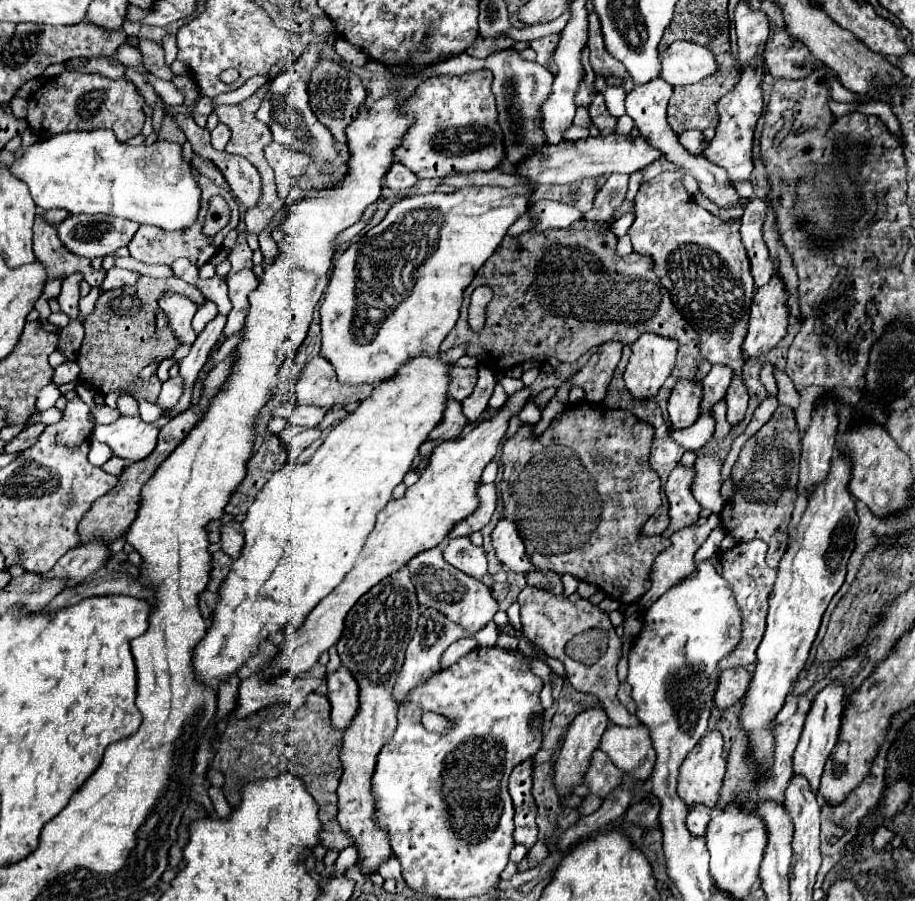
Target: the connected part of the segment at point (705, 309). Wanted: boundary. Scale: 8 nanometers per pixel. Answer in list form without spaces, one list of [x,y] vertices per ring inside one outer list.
[[[663,172],[655,176],[653,180],[647,180],[641,184],[637,196],[635,196],[635,210],[637,218],[629,228],[629,236],[633,242],[633,250],[643,256],[651,256],[653,260],[653,272],[663,282],[663,286],[669,290],[673,304],[685,320],[695,326],[699,340],[701,340],[701,356],[709,360],[711,364],[727,364],[735,370],[737,376],[733,376],[729,388],[727,388],[727,422],[731,426],[741,424],[747,412],[749,392],[745,386],[745,380],[741,378],[743,372],[743,356],[741,356],[741,344],[747,334],[747,322],[749,322],[749,302],[753,300],[753,278],[749,272],[749,258],[745,252],[745,246],[741,242],[739,234],[739,220],[735,222],[721,222],[717,216],[701,208],[689,198],[689,192],[683,186],[679,172]]]

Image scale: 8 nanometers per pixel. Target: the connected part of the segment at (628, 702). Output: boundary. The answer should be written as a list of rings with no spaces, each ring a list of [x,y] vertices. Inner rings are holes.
[[[623,682],[623,684],[619,686],[617,698],[619,698],[619,702],[621,702],[631,714],[635,714],[635,704],[633,704],[633,700],[631,700],[631,686],[629,686],[627,682]]]

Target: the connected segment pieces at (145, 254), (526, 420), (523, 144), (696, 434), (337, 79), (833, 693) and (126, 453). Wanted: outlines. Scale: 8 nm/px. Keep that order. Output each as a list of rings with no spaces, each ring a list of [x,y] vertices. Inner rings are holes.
[[[193,166],[193,178],[195,178],[195,182],[197,182],[199,188],[201,188],[201,200],[199,200],[201,208],[199,208],[199,214],[197,214],[197,222],[191,224],[191,228],[175,230],[175,232],[161,230],[161,228],[157,228],[157,226],[139,226],[139,230],[135,232],[133,240],[129,242],[129,252],[131,252],[131,256],[133,256],[135,260],[145,262],[145,264],[167,264],[167,266],[169,266],[169,264],[173,264],[177,258],[187,258],[187,260],[193,262],[197,268],[201,268],[203,264],[207,264],[207,262],[221,250],[221,244],[223,244],[225,234],[227,234],[229,230],[233,230],[233,228],[237,226],[237,222],[239,222],[237,202],[235,202],[235,198],[231,196],[229,190],[223,190],[223,188],[215,186],[215,184],[213,184],[207,176],[203,176],[195,166]],[[213,194],[221,194],[221,196],[227,200],[227,204],[229,204],[229,208],[231,208],[231,220],[229,220],[229,226],[225,226],[225,230],[221,230],[219,234],[215,234],[215,236],[203,236],[203,234],[201,234],[201,226],[203,226],[203,218],[205,218],[205,210],[207,210],[207,200],[209,200]]]
[[[527,402],[525,408],[519,412],[519,420],[523,424],[537,424],[541,420],[541,410],[535,406],[535,402]]]
[[[503,50],[503,52],[491,54],[485,60],[471,58],[469,54],[459,54],[459,56],[449,58],[447,62],[441,62],[441,64],[432,65],[422,70],[415,77],[428,79],[436,75],[465,74],[465,72],[471,72],[471,70],[477,70],[477,68],[489,68],[495,76],[493,84],[491,84],[491,90],[495,94],[495,104],[497,104],[497,112],[499,112],[497,120],[499,120],[499,126],[503,130],[505,162],[507,162],[507,166],[515,168],[517,164],[525,162],[525,158],[531,158],[533,154],[537,154],[547,144],[543,126],[537,126],[535,120],[543,118],[541,106],[551,94],[553,76],[549,74],[547,68],[539,66],[537,62],[523,60],[517,50]]]
[[[703,412],[701,418],[693,426],[689,426],[685,430],[677,430],[677,434],[671,434],[671,438],[677,444],[681,444],[687,452],[699,452],[711,440],[713,430],[715,430],[713,414],[711,412]]]
[[[319,58],[319,62],[315,64],[315,68],[311,72],[309,84],[307,84],[309,104],[311,104],[313,114],[319,118],[321,124],[325,124],[331,130],[333,138],[343,144],[345,144],[345,126],[359,114],[359,108],[367,96],[363,84],[361,84],[361,78],[351,78],[351,76],[353,74],[345,66],[333,62],[329,58]]]
[[[831,684],[827,686],[823,692],[817,694],[813,708],[805,720],[805,728],[801,732],[801,740],[795,748],[793,754],[793,774],[807,778],[811,790],[817,794],[819,790],[819,782],[821,782],[821,774],[823,774],[823,766],[837,742],[839,736],[839,728],[841,728],[841,712],[843,712],[843,694],[845,688],[841,684]]]
[[[121,416],[109,426],[97,426],[93,438],[107,444],[113,450],[113,456],[127,460],[143,460],[151,454],[157,444],[159,428],[143,422],[139,416]]]

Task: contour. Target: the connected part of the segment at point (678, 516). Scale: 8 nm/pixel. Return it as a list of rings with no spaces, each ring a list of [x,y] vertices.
[[[677,464],[675,470],[669,474],[665,494],[669,498],[669,530],[679,530],[691,526],[699,520],[701,506],[697,506],[693,494],[689,494],[689,482],[693,480],[693,468]]]

